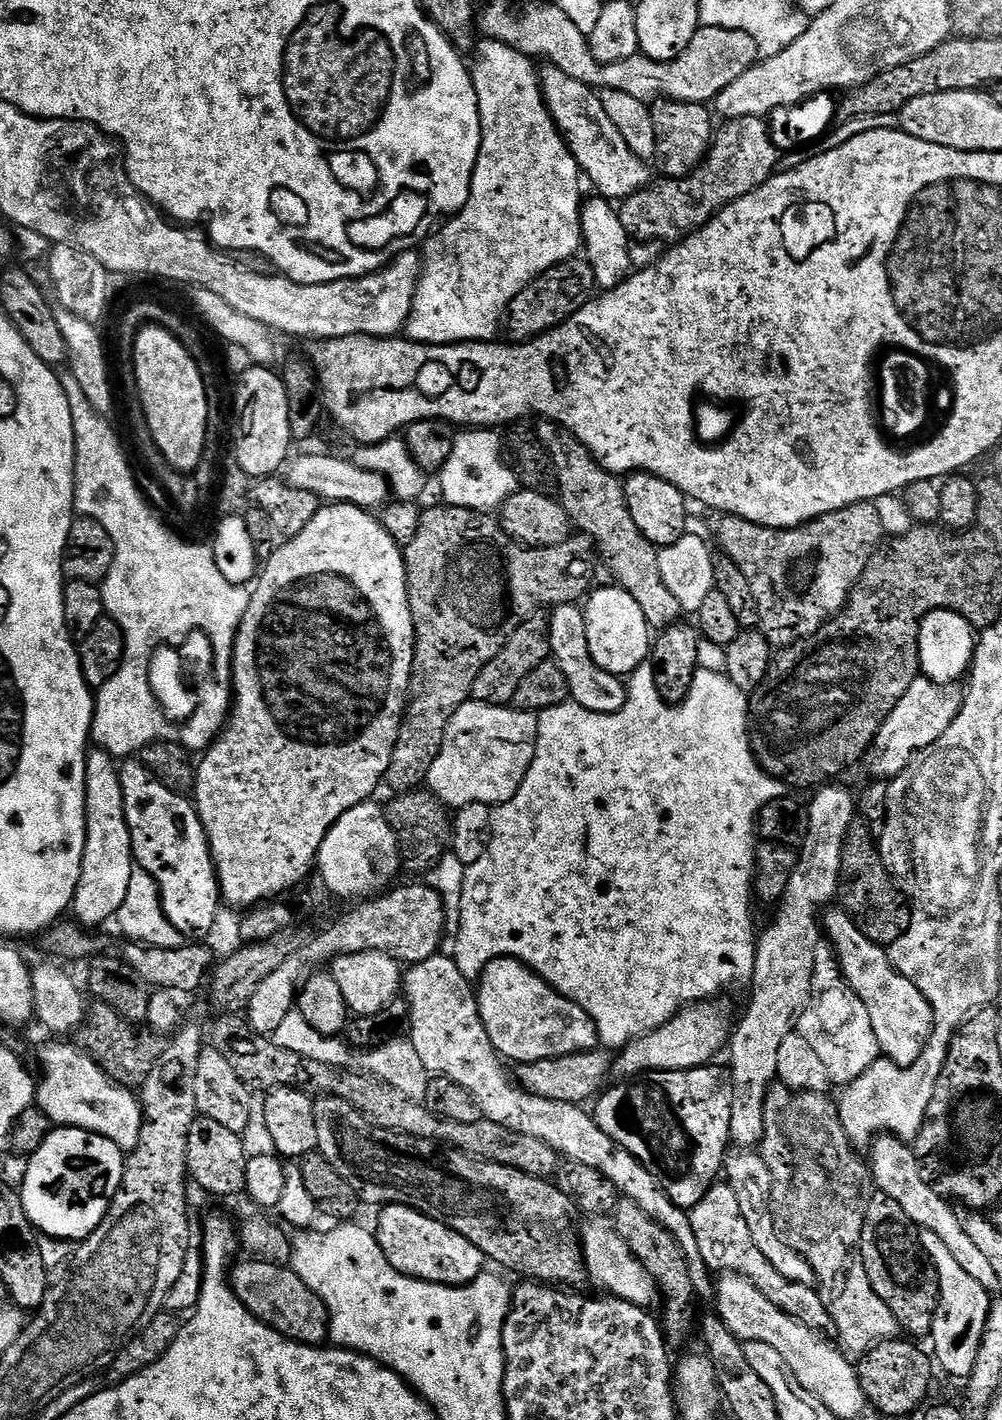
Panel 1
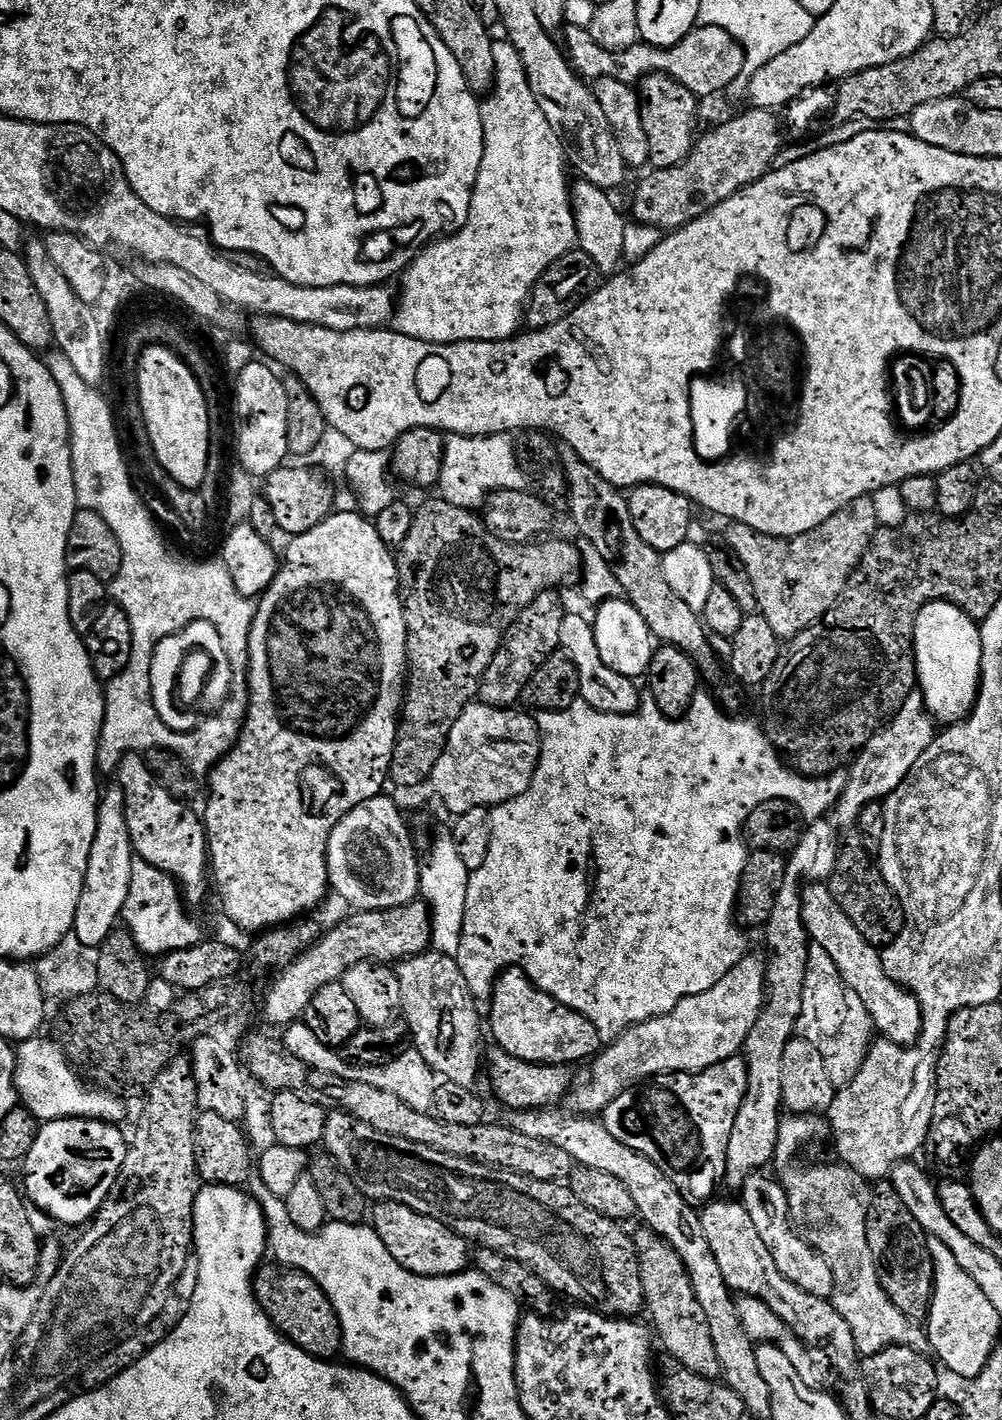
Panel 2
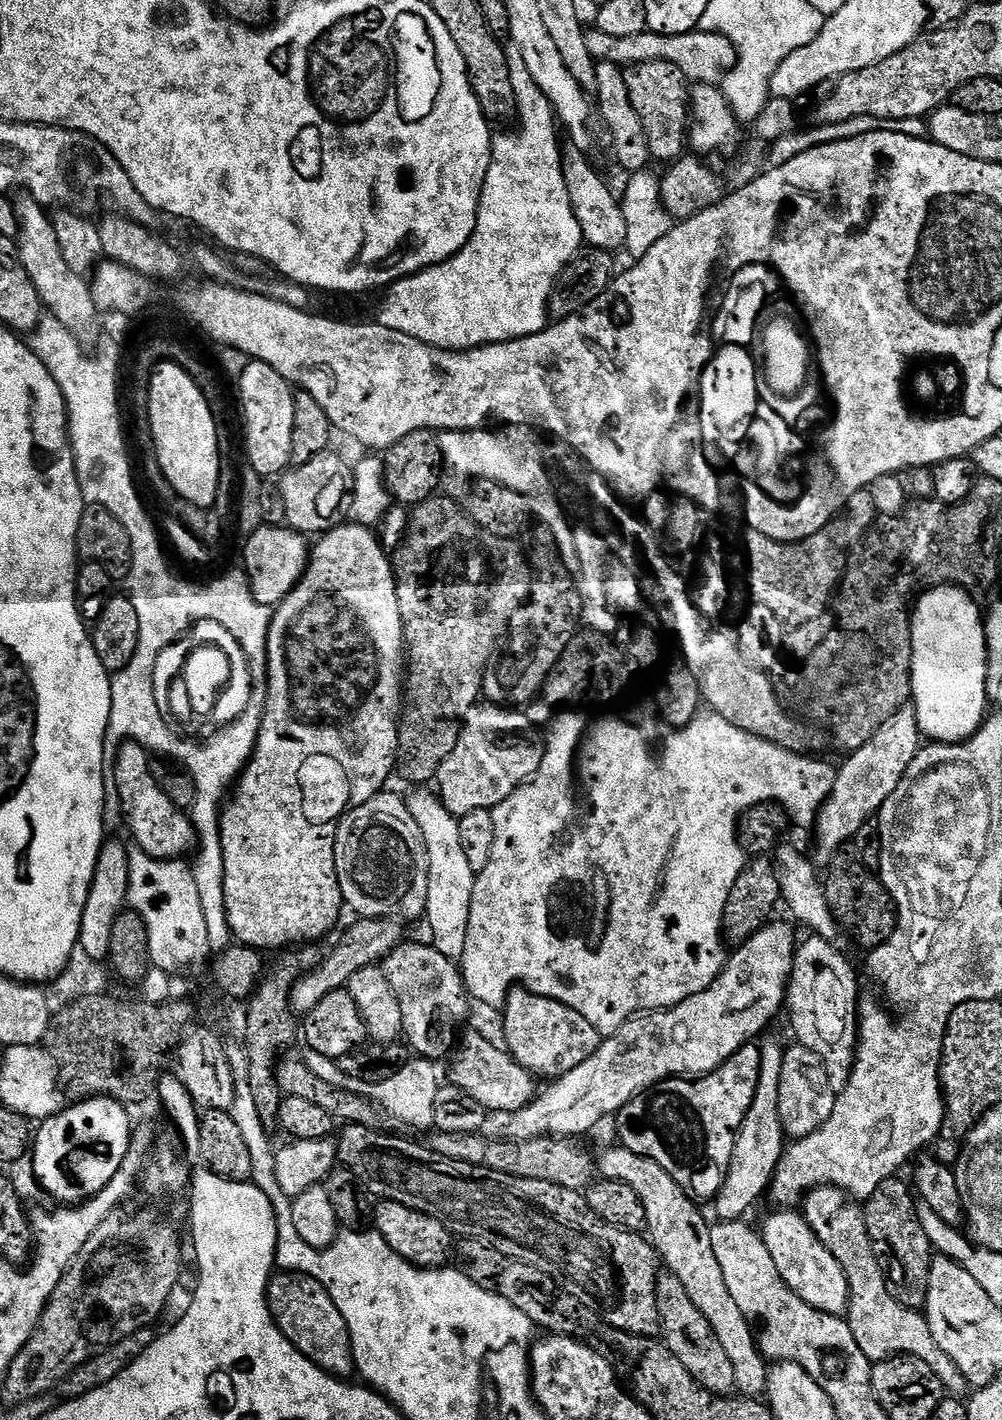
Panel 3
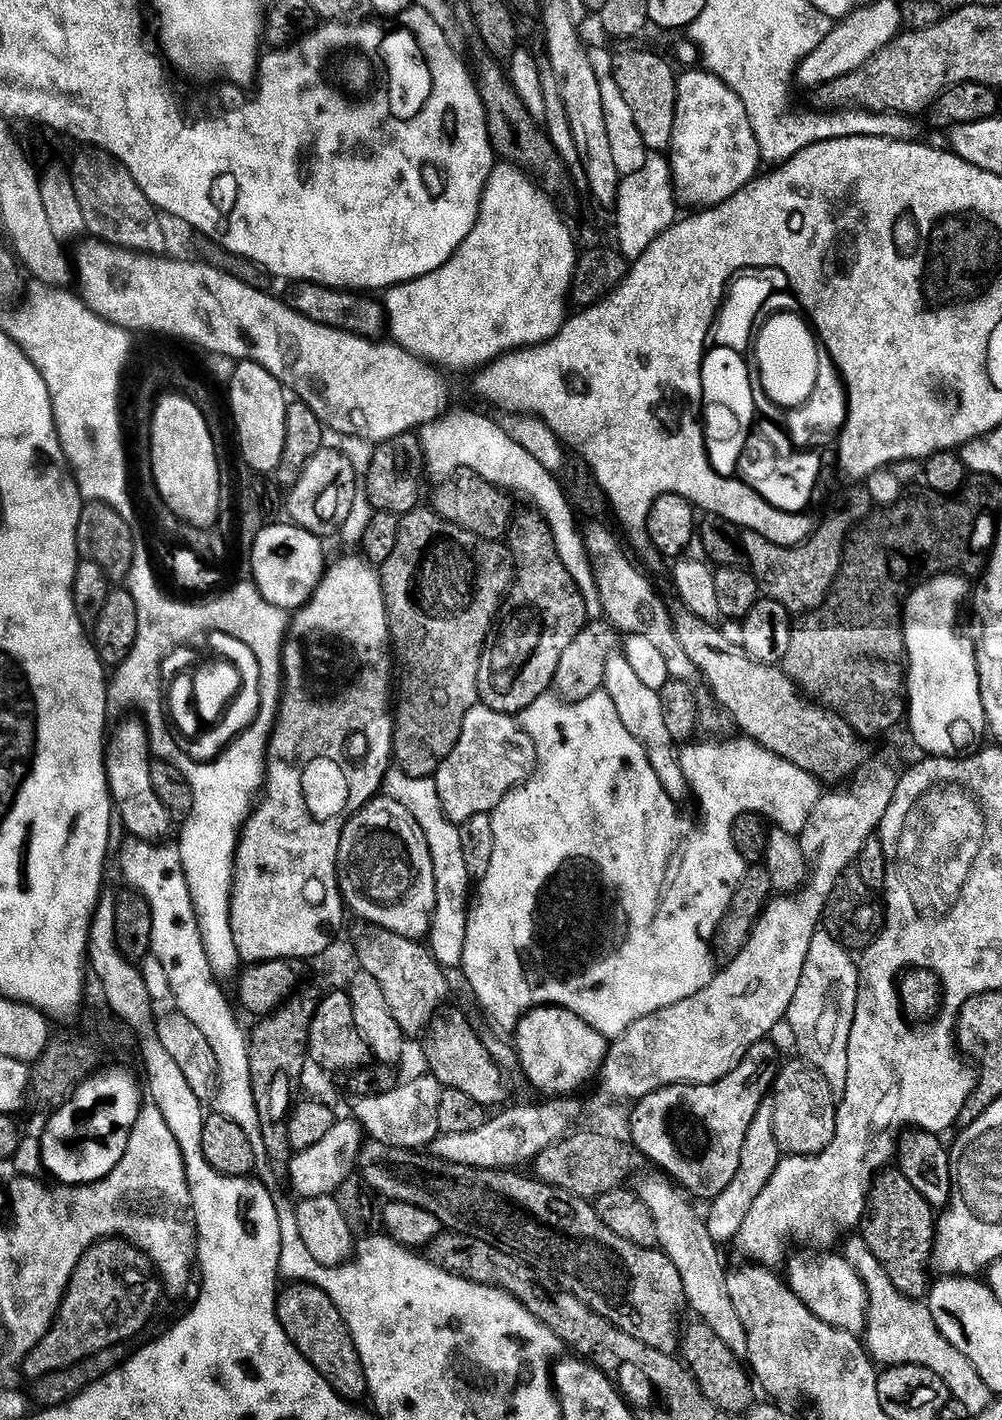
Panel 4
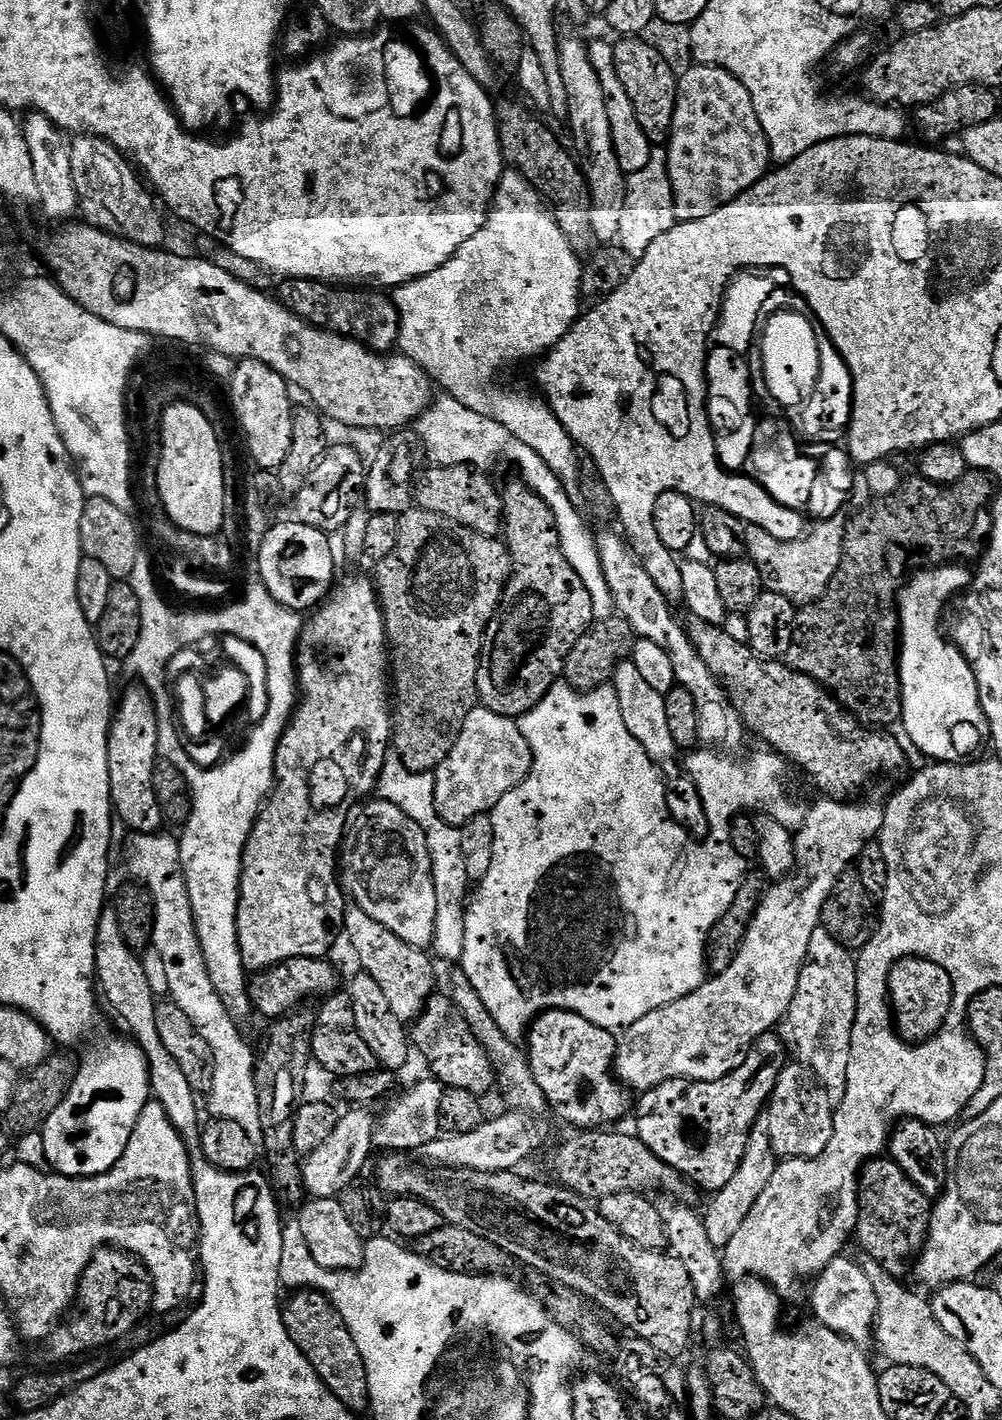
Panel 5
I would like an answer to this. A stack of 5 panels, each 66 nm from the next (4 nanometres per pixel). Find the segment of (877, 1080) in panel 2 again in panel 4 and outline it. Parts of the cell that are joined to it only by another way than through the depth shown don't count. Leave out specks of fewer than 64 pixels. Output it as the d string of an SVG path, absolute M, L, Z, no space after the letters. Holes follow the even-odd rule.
M862 994L858 998L858 1006L854 1010L854 1026L850 1026L850 1046L848 1047L848 1069L846 1070L846 1090L839 1097L836 1106L836 1129L834 1130L834 1138L828 1146L817 1152L815 1156L790 1156L785 1155L777 1164L773 1176L762 1192L754 1201L754 1206L750 1209L750 1214L746 1217L738 1237L738 1244L742 1251L748 1255L751 1261L761 1266L776 1266L776 1263L785 1255L784 1252L784 1236L797 1236L800 1240L820 1240L823 1236L828 1236L831 1232L836 1231L840 1227L852 1228L861 1223L864 1218L864 1211L868 1205L868 1193L872 1191L872 1182L874 1177L885 1167L884 1160L880 1157L880 1147L884 1144L884 1139L891 1132L901 1130L919 1130L922 1132L933 1132L935 1134L944 1134L944 1131L955 1122L960 1116L960 1111L964 1108L964 1103L971 1101L974 1096L974 1088L968 1084L951 1084L948 1079L951 1078L952 1072L948 1068L944 1068L944 1064L948 1064L952 1060L952 1056L948 1053L948 1040L950 1044L950 1036L944 1032L927 1032L926 1029L920 1028L917 1032L912 1032L913 1021L906 1015L905 1009L902 1007L901 1001L896 998L885 998L879 1000L873 998L871 994Z

